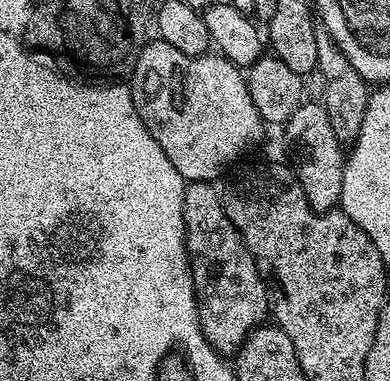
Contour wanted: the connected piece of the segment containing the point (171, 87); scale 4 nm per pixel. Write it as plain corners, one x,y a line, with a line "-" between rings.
154,40
148,46
140,45
135,55
135,71
129,79
129,89
137,116
149,128
153,140
161,144
161,152
169,156
173,168
183,177
184,183
216,181
215,177
226,166
234,167
239,157
263,134
265,123
249,96
244,71
229,59
215,52
199,55
198,58
185,52
177,52
169,43

